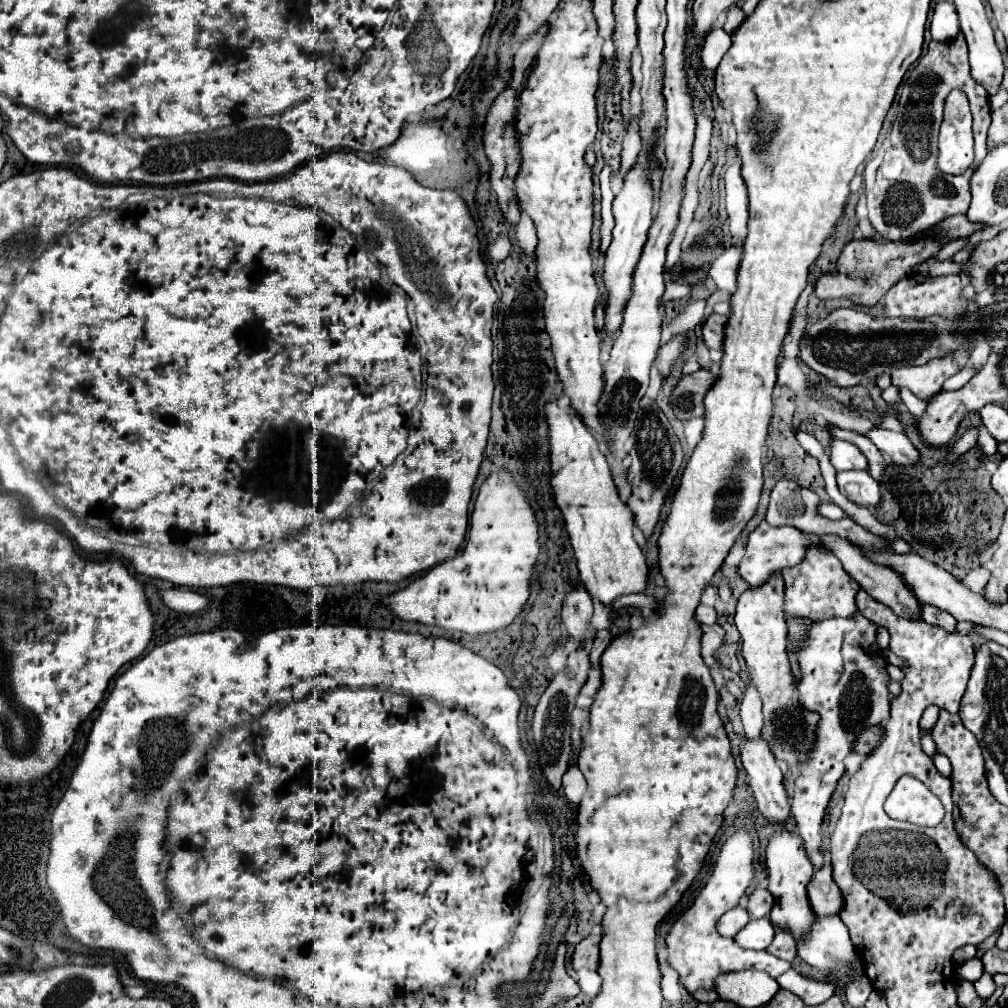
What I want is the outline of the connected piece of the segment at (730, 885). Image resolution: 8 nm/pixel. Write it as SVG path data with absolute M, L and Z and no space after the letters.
M738 830L730 834L716 858L716 868L714 874L710 876L708 884L702 888L700 896L694 900L688 912L682 914L680 920L674 922L666 936L666 946L668 946L668 962L670 966L680 974L682 984L686 986L688 992L694 992L698 988L712 988L714 978L718 974L726 972L740 972L740 970L762 970L768 972L772 978L778 978L784 974L788 968L792 968L790 962L780 960L768 952L754 952L754 950L744 950L734 944L732 938L722 938L716 932L716 922L718 918L734 908L744 896L748 884L752 882L754 868L752 868L752 858L754 858L754 848L752 848L752 836L748 830Z

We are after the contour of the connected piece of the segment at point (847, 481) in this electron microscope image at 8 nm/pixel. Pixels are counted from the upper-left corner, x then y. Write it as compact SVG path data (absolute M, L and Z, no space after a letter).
M846 470L836 474L840 492L856 504L876 506L880 502L878 482L866 470Z

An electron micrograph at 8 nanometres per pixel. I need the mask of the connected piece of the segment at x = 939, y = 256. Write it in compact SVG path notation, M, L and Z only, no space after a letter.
M958 240L958 242L950 242L950 244L946 244L946 246L942 246L942 250L940 252L936 252L936 255L933 257L937 260L944 262L944 260L950 260L952 258L952 254L958 250L958 248L962 248L964 244L966 244L968 240Z

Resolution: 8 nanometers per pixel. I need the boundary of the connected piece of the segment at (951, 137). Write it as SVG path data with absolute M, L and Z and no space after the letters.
M952 90L944 100L936 168L944 174L962 174L972 164L972 144L972 114L968 98L962 90Z

